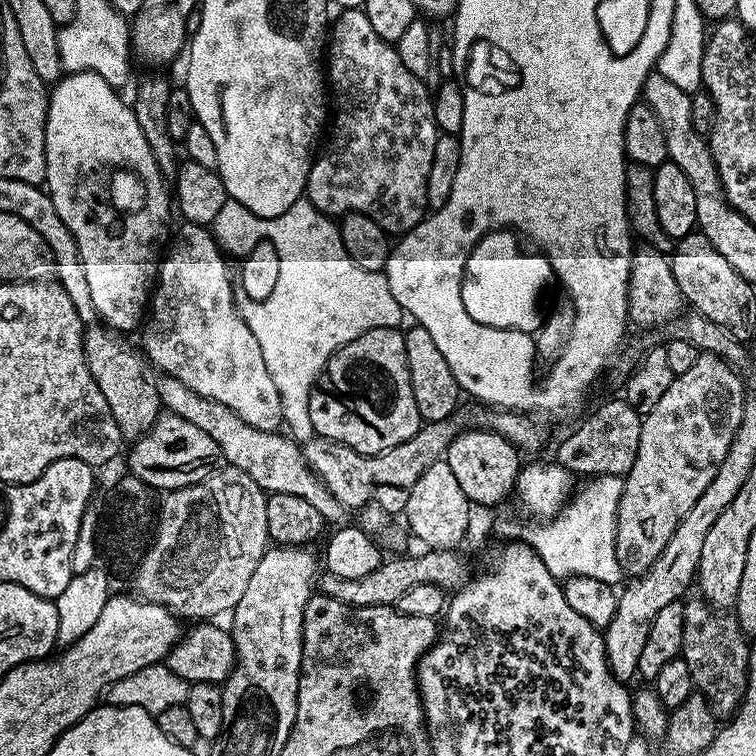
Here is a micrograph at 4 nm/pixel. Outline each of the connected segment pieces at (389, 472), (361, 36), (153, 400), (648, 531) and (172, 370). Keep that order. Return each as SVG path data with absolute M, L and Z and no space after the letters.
M464 402L445 420L425 423L420 432L414 434L414 438L382 454L358 454L358 450L350 450L350 446L318 435L303 441L302 447L305 462L345 509L377 504L384 512L400 514L403 513L406 502L410 502L410 490L414 490L414 482L418 482L418 478L422 478L422 474L426 474L426 470L447 453L450 442L454 442L460 432L469 428L487 428L515 444L517 449L525 450L524 448L538 447L544 440L539 426L532 424L532 420L533 417L528 414L497 410L479 402Z
M363 7L346 8L339 15L331 21L330 43L326 48L326 80L331 95L332 92L336 95L336 108L334 104L328 145L319 149L312 162L306 199L325 216L343 218L349 212L366 214L385 232L403 234L418 226L429 211L426 182L430 178L430 162L434 162L434 142L438 135L432 109L433 93L421 77L410 74L402 66L395 47L374 34L374 26L370 26Z
M88 326L84 330L86 366L94 382L98 382L98 390L102 390L102 398L106 398L110 414L114 414L114 422L118 422L121 437L125 441L134 442L156 421L162 411L160 395L156 389L157 377L145 364L141 353L123 344L120 341L123 339L113 329L107 326L92 327L96 326Z
M701 352L700 357L686 370L686 374L677 376L670 382L670 390L650 410L650 414L642 417L642 438L638 442L638 458L634 458L634 466L630 466L624 477L622 498L618 502L618 518L616 519L616 553L621 573L635 578L641 576L666 550L666 542L670 542L670 534L678 530L678 522L690 514L694 502L702 498L706 486L714 482L714 474L718 474L718 466L722 466L722 458L730 450L730 442L734 442L734 434L738 434L738 426L742 422L742 406L746 389L741 373L735 372L722 358L709 352Z
M187 222L181 225L177 232L175 229L160 262L150 311L142 325L143 355L153 369L161 368L159 371L163 375L173 376L178 382L190 386L190 390L202 394L202 398L222 402L222 406L238 414L242 422L263 432L277 431L284 418L284 404L280 400L278 386L274 386L274 378L270 378L270 370L266 370L262 346L258 346L258 338L254 338L250 326L246 326L240 316L234 291L234 276L233 273L232 276L228 273L225 253L205 225Z

